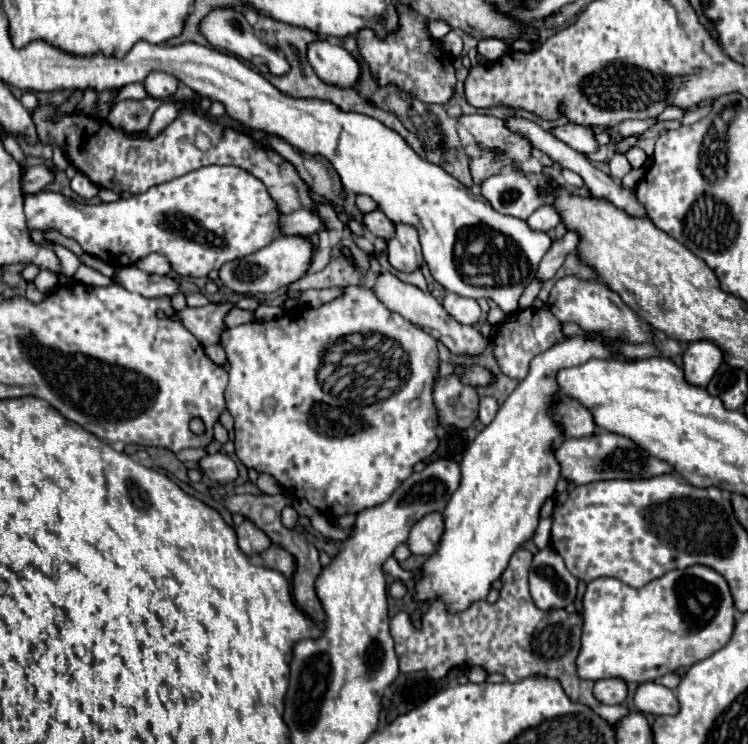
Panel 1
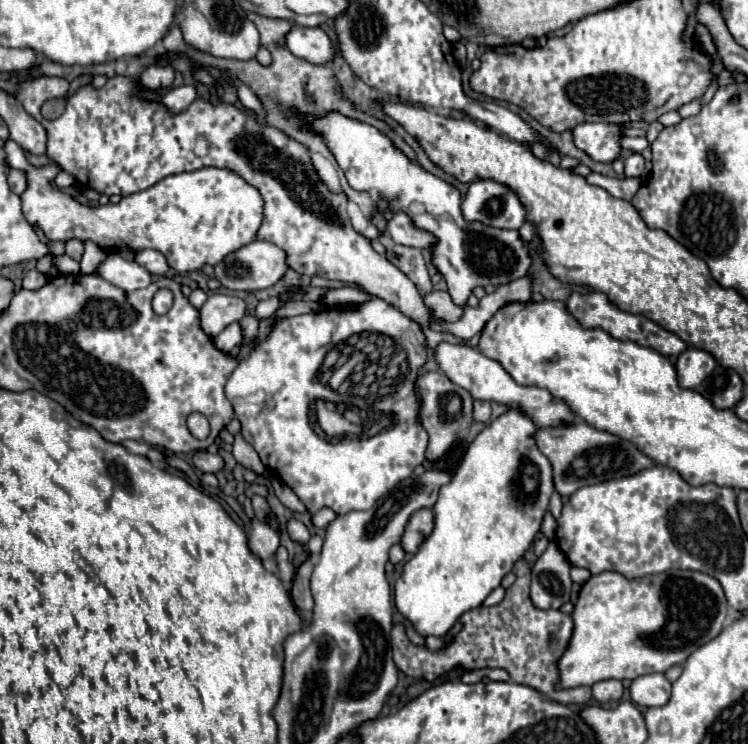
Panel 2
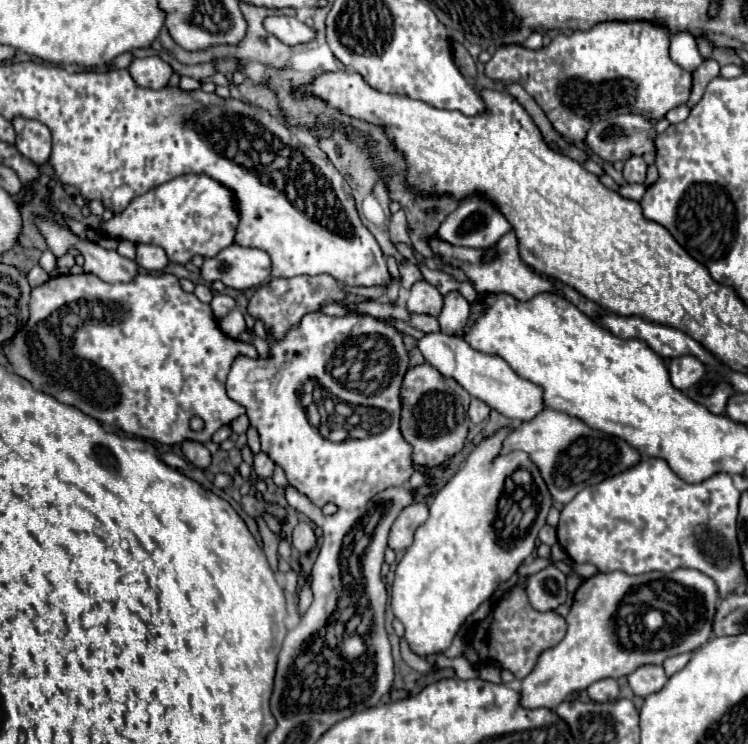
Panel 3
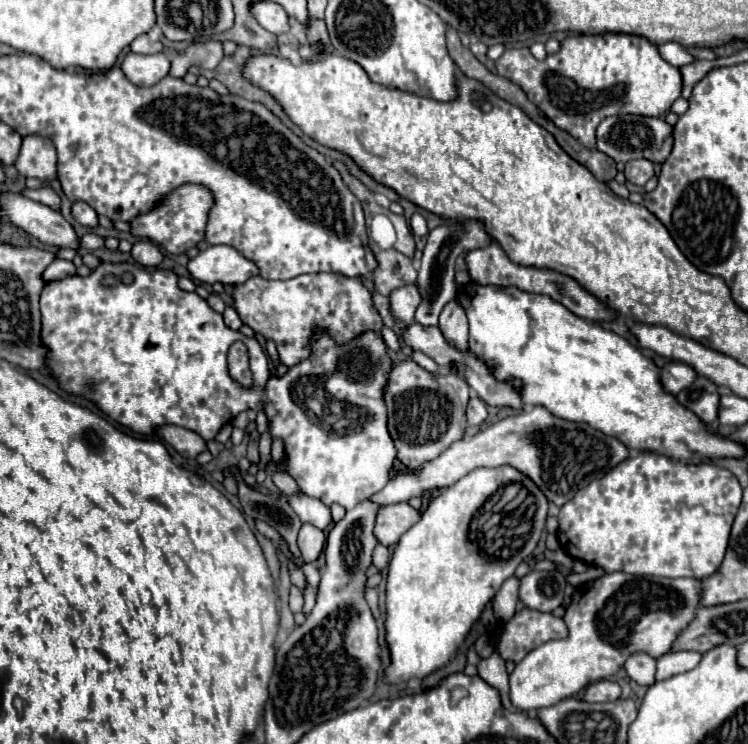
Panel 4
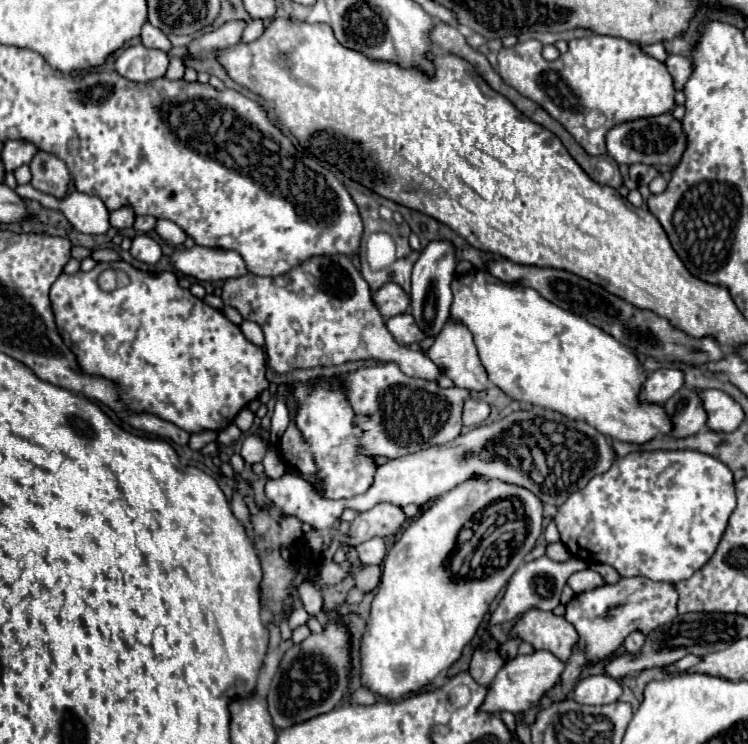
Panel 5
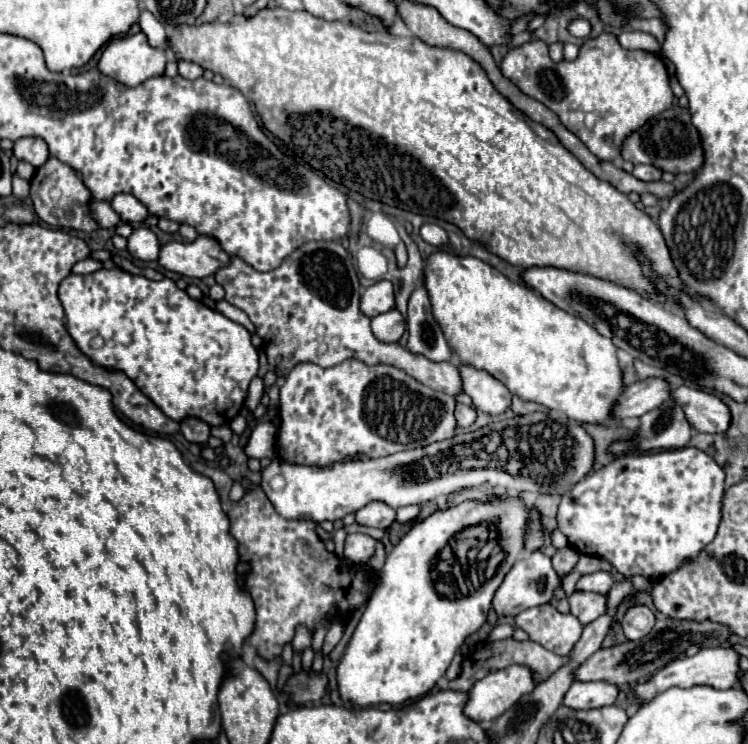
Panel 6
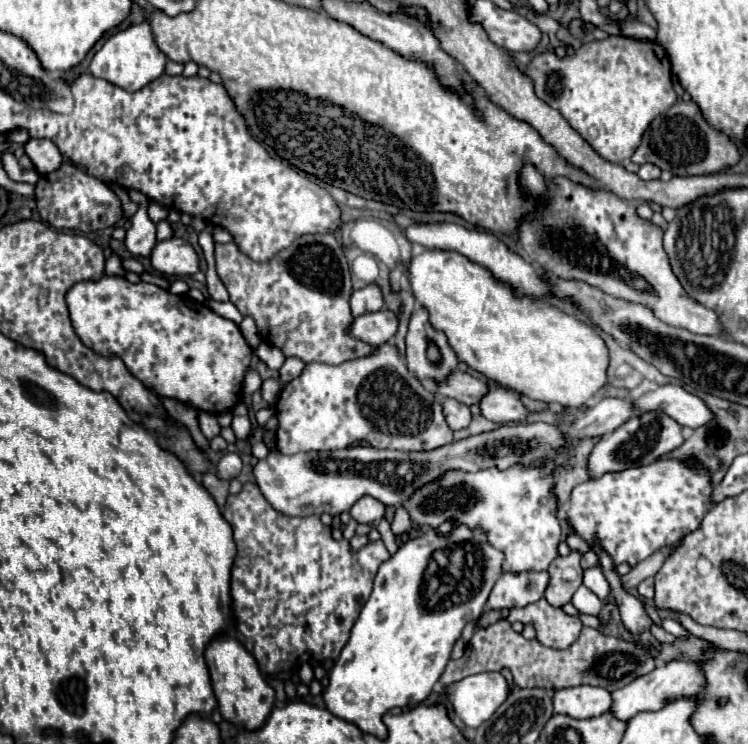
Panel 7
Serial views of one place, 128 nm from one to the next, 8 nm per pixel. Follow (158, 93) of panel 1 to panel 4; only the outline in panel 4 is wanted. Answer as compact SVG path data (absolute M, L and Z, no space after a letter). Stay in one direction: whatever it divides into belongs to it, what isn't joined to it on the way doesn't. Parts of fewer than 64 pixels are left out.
M128 52L122 62L122 72L136 86L154 86L164 76L168 76L168 70L170 70L170 58L164 52L152 56Z

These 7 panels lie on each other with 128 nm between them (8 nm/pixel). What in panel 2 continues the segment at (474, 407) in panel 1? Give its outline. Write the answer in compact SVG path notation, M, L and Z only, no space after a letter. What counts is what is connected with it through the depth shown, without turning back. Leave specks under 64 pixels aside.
M424 372L416 378L416 398L420 400L420 424L428 432L426 460L436 462L456 440L468 436L472 424L472 396L464 388L456 386L444 372Z

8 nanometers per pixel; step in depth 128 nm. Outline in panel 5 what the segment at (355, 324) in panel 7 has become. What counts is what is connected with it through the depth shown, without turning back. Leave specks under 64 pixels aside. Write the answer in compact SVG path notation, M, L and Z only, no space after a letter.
M408 312L388 318L386 328L398 344L412 346L412 344L420 344L424 340L424 334L420 332L420 328L416 328L416 322L412 320L412 314L408 314Z

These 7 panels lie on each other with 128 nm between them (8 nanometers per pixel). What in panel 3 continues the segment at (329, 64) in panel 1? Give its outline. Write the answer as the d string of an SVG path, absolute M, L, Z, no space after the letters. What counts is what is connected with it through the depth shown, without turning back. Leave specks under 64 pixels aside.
M268 16L264 18L264 28L288 46L310 42L314 38L314 30L292 16Z

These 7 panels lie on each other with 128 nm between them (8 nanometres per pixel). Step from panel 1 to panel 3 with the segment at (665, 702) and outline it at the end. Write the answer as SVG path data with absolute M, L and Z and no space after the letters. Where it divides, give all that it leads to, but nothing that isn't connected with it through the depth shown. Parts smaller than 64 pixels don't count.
M644 664L628 676L628 682L630 682L634 694L638 694L638 696L648 696L652 692L658 692L666 684L666 680L668 678L664 674L664 668L654 666L654 664Z

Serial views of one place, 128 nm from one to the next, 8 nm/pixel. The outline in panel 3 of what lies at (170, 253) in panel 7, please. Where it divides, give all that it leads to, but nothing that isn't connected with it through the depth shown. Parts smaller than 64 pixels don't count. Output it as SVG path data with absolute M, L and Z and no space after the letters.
M228 246L214 258L204 258L200 276L206 282L224 282L234 290L248 290L264 284L270 276L272 262L270 256L258 248Z

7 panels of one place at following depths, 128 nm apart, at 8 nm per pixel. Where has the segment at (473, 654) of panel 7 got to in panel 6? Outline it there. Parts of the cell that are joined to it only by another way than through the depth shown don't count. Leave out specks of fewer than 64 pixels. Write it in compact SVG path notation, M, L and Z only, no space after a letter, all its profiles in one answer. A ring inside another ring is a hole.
M656 612L656 624L650 630L650 634L646 634L644 638L640 638L636 642L622 642L622 644L616 644L610 648L596 650L584 664L580 664L574 670L574 680L580 680L580 682L602 680L602 682L616 684L618 688L622 688L626 684L638 682L640 678L654 674L656 670L666 666L670 660L684 654L692 642L700 644L702 648L718 648L722 642L728 642L728 638L730 638L730 630L718 622L674 620L674 618L668 618L660 612ZM506 638L506 640L496 640L496 642L486 642L476 654L474 654L474 660L468 660L462 668L462 672L448 682L448 688L450 690L462 690L466 692L476 680L484 678L490 670L502 670L506 666L512 666L512 664L522 664L522 666L528 666L530 672L532 672L532 678L536 682L544 682L548 680L558 668L562 668L564 664L568 664L568 656L558 656L554 652L548 652L546 648L542 648L540 644L532 642L532 640L526 640L526 642L518 642L514 638Z

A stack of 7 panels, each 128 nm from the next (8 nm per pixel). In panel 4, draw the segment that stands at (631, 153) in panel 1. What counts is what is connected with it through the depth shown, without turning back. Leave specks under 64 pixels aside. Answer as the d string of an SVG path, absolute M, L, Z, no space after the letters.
M632 160L626 164L626 180L632 182L632 184L638 184L638 186L644 186L652 176L654 176L654 164L650 160Z

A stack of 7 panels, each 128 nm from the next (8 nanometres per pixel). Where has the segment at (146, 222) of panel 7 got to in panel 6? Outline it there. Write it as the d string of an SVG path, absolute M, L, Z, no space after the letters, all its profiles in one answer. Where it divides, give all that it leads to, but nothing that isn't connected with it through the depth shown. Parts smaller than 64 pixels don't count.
M138 226L132 230L128 236L128 248L126 248L134 258L138 260L156 260L158 258L158 238L148 226Z

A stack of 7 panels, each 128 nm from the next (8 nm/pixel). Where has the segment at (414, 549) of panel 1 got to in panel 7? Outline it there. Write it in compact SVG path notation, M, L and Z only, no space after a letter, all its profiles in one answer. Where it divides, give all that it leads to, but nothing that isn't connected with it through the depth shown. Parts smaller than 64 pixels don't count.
M362 496L348 512L360 524L378 524L384 516L384 504L372 496Z

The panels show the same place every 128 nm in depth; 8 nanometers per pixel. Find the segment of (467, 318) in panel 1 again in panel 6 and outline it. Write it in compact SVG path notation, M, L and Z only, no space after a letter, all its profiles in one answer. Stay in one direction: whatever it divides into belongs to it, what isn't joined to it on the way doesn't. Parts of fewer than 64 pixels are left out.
M380 280L372 286L368 286L360 296L360 310L368 318L388 312L394 308L394 292L392 284L388 280Z

